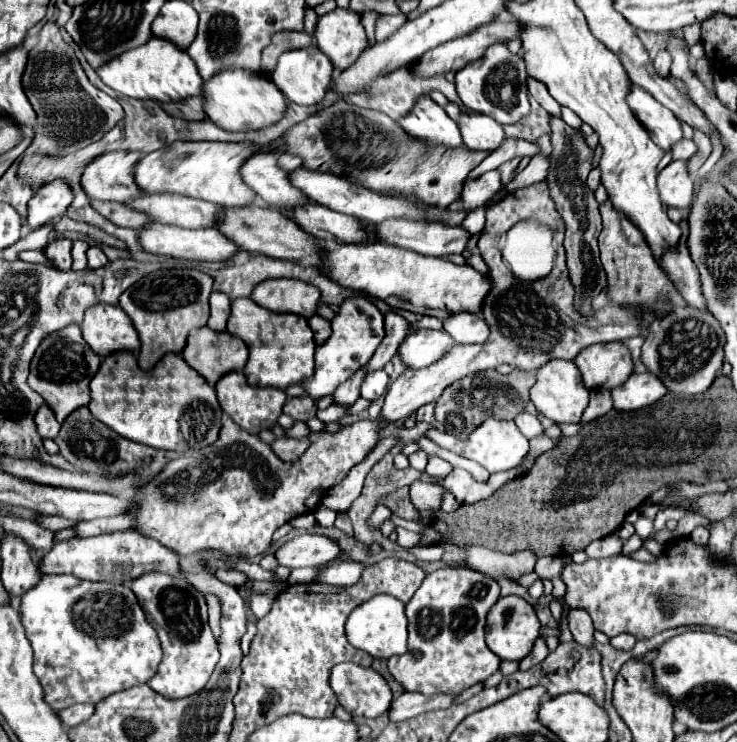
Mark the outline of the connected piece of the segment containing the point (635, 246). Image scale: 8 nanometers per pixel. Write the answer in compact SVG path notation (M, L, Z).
M611 200L599 204L599 212L603 218L603 230L599 234L599 250L601 250L601 264L607 272L607 284L609 284L607 294L611 302L619 306L651 308L659 296L667 296L667 302L671 302L673 306L687 306L687 302L675 290L671 280L653 260L653 254L649 252L649 244L645 244L645 236L641 236L641 230L627 216L621 216L621 212L613 208Z

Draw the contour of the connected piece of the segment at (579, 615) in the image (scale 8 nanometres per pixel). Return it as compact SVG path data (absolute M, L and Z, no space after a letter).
M569 610L567 614L567 622L569 622L569 630L575 638L577 644L581 646L593 646L595 640L593 640L593 622L591 622L591 616L583 610Z

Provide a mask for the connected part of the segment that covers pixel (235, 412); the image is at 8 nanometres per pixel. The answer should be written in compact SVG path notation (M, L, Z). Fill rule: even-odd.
M229 372L223 376L215 384L215 394L223 412L227 412L243 430L251 434L259 434L261 430L267 430L271 424L275 424L287 400L285 392L277 392L277 388L249 388L243 372Z

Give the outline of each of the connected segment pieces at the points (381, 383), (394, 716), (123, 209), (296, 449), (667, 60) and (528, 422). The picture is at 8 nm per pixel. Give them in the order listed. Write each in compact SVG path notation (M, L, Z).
M385 370L371 372L369 376L365 376L365 380L361 384L361 398L369 400L369 402L377 400L385 392L387 382L389 382L389 376L385 374Z
M403 692L397 700L391 702L389 720L391 722L403 722L403 720L411 720L419 714L425 714L429 710L449 708L453 704L453 698L455 696L447 696L447 694L423 696L423 694L417 694L417 692Z
M91 200L93 208L103 216L109 218L109 222L117 224L117 226L125 226L125 228L143 228L147 222L151 222L145 214L135 212L131 208L127 208L125 204L117 204L117 202L99 202L99 200Z
M309 436L293 440L293 438L277 438L271 442L271 450L285 462L297 462L301 458L301 454L309 448L311 440Z
M665 50L659 52L653 62L655 62L655 70L657 70L661 76L667 76L667 74L669 74L669 66L671 66L671 56L669 56L669 52L665 52Z
M521 412L517 418L515 418L515 424L519 426L519 430L523 432L525 438L535 438L535 436L541 436L543 434L543 426L541 422L529 414L529 412Z

